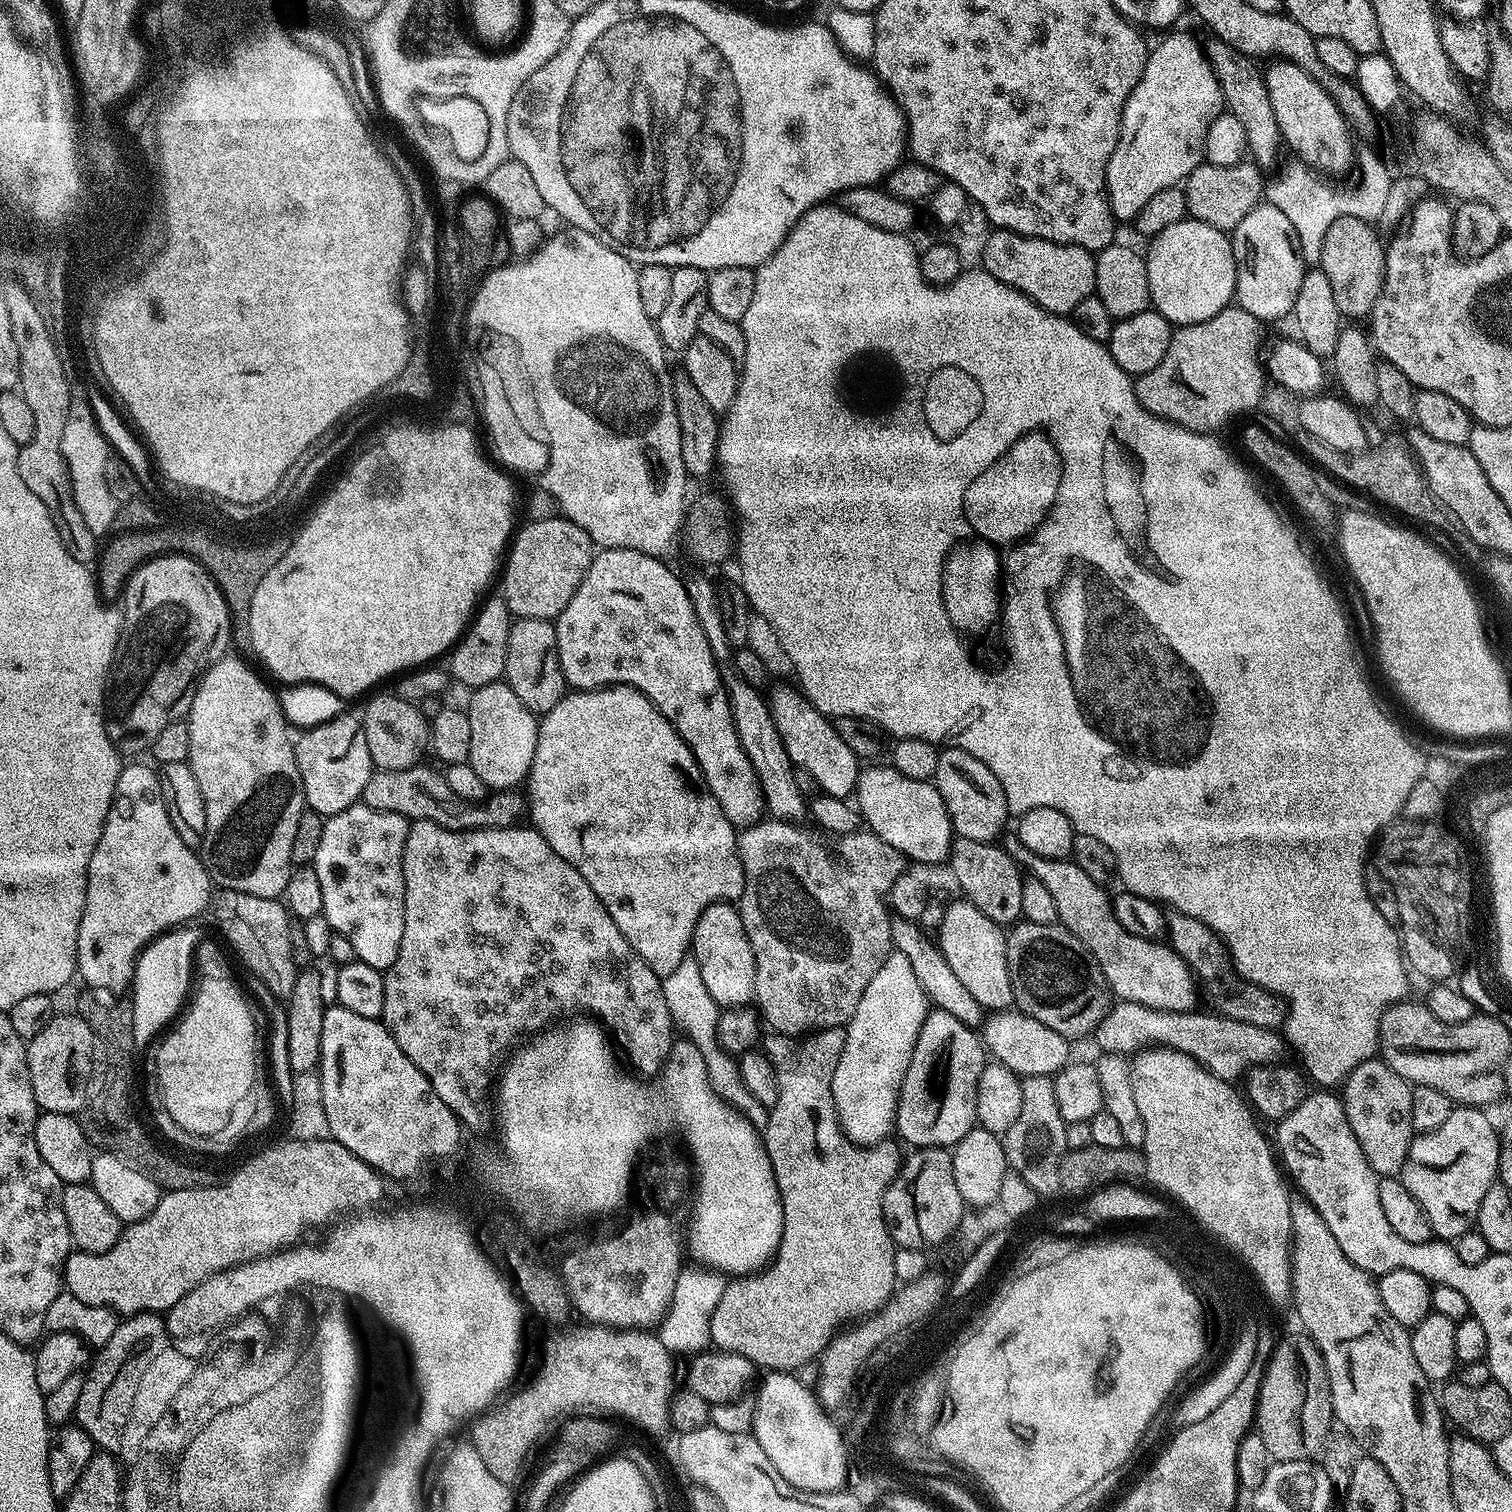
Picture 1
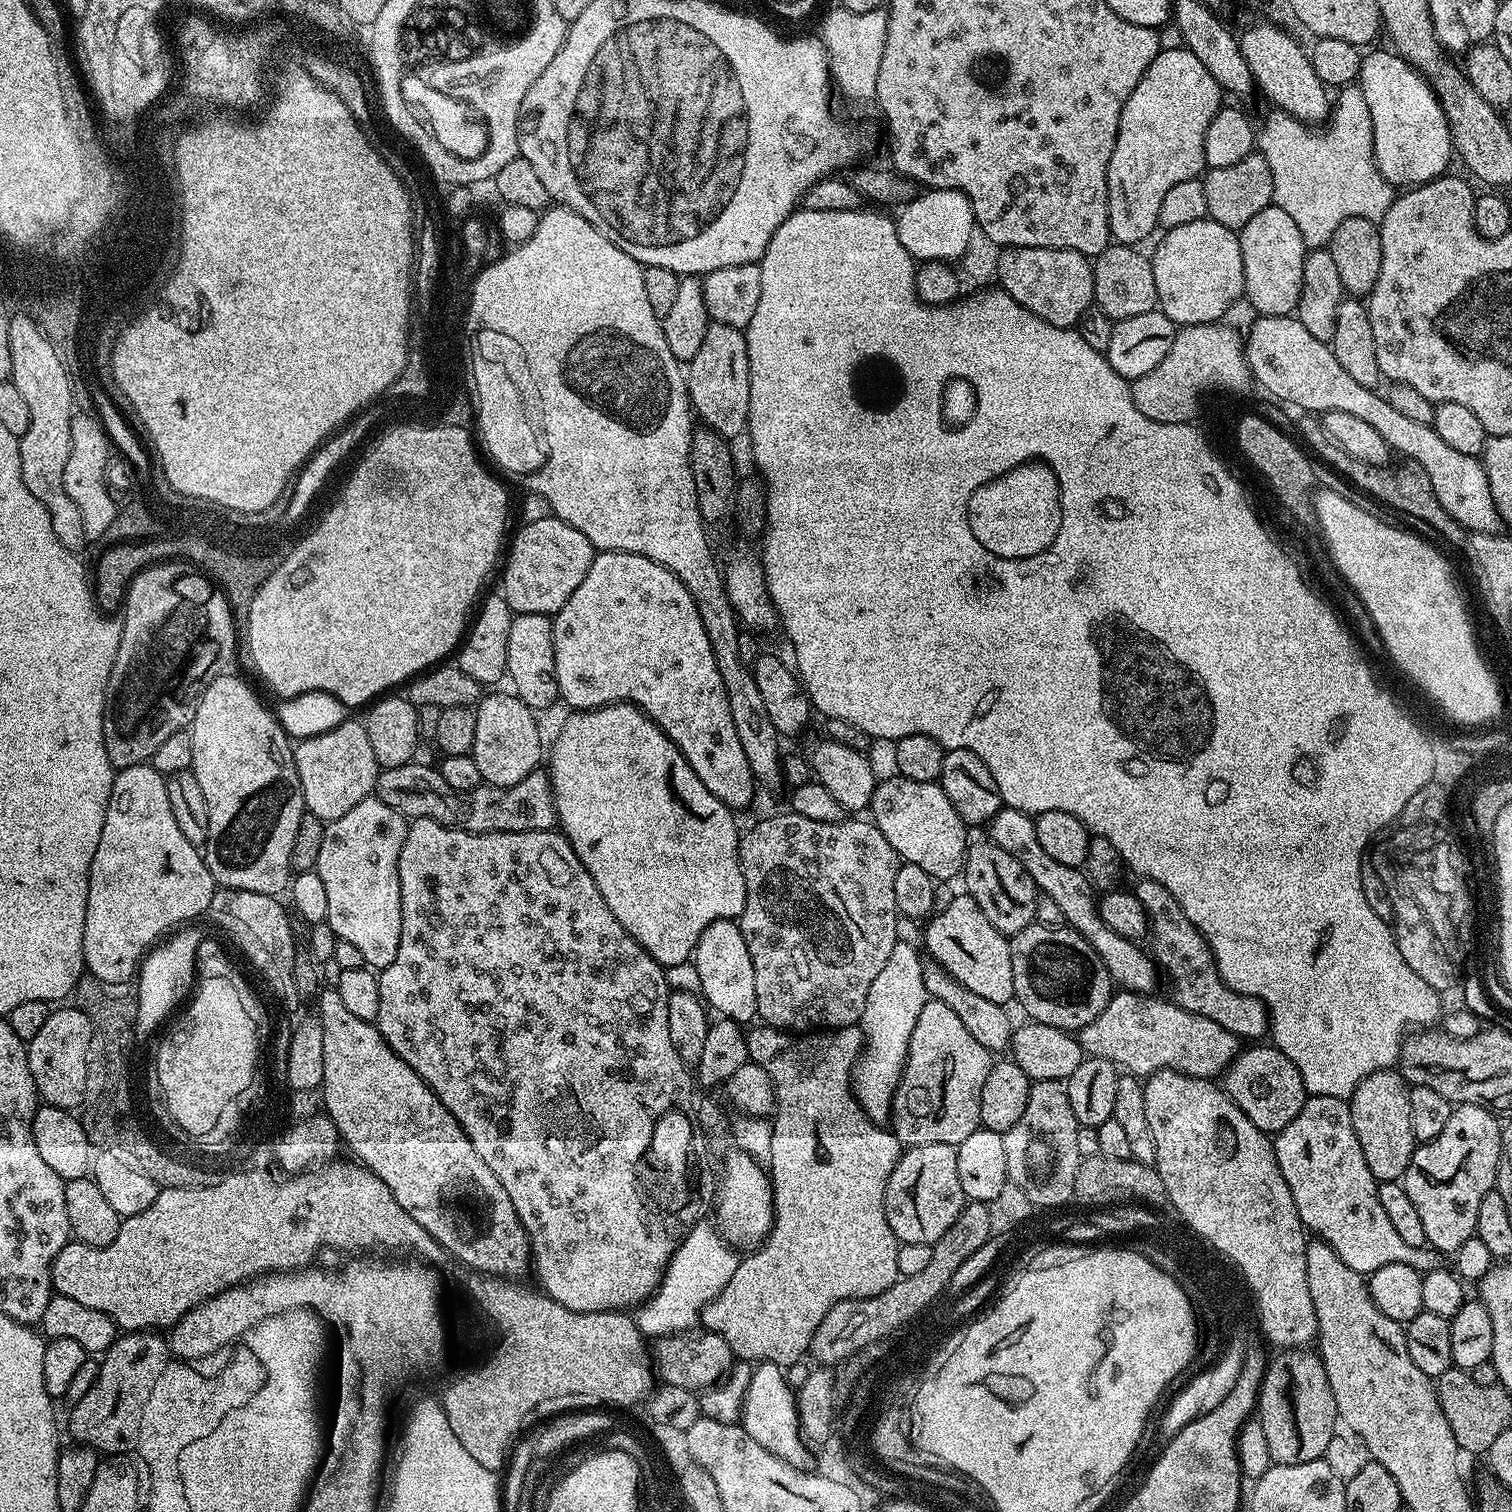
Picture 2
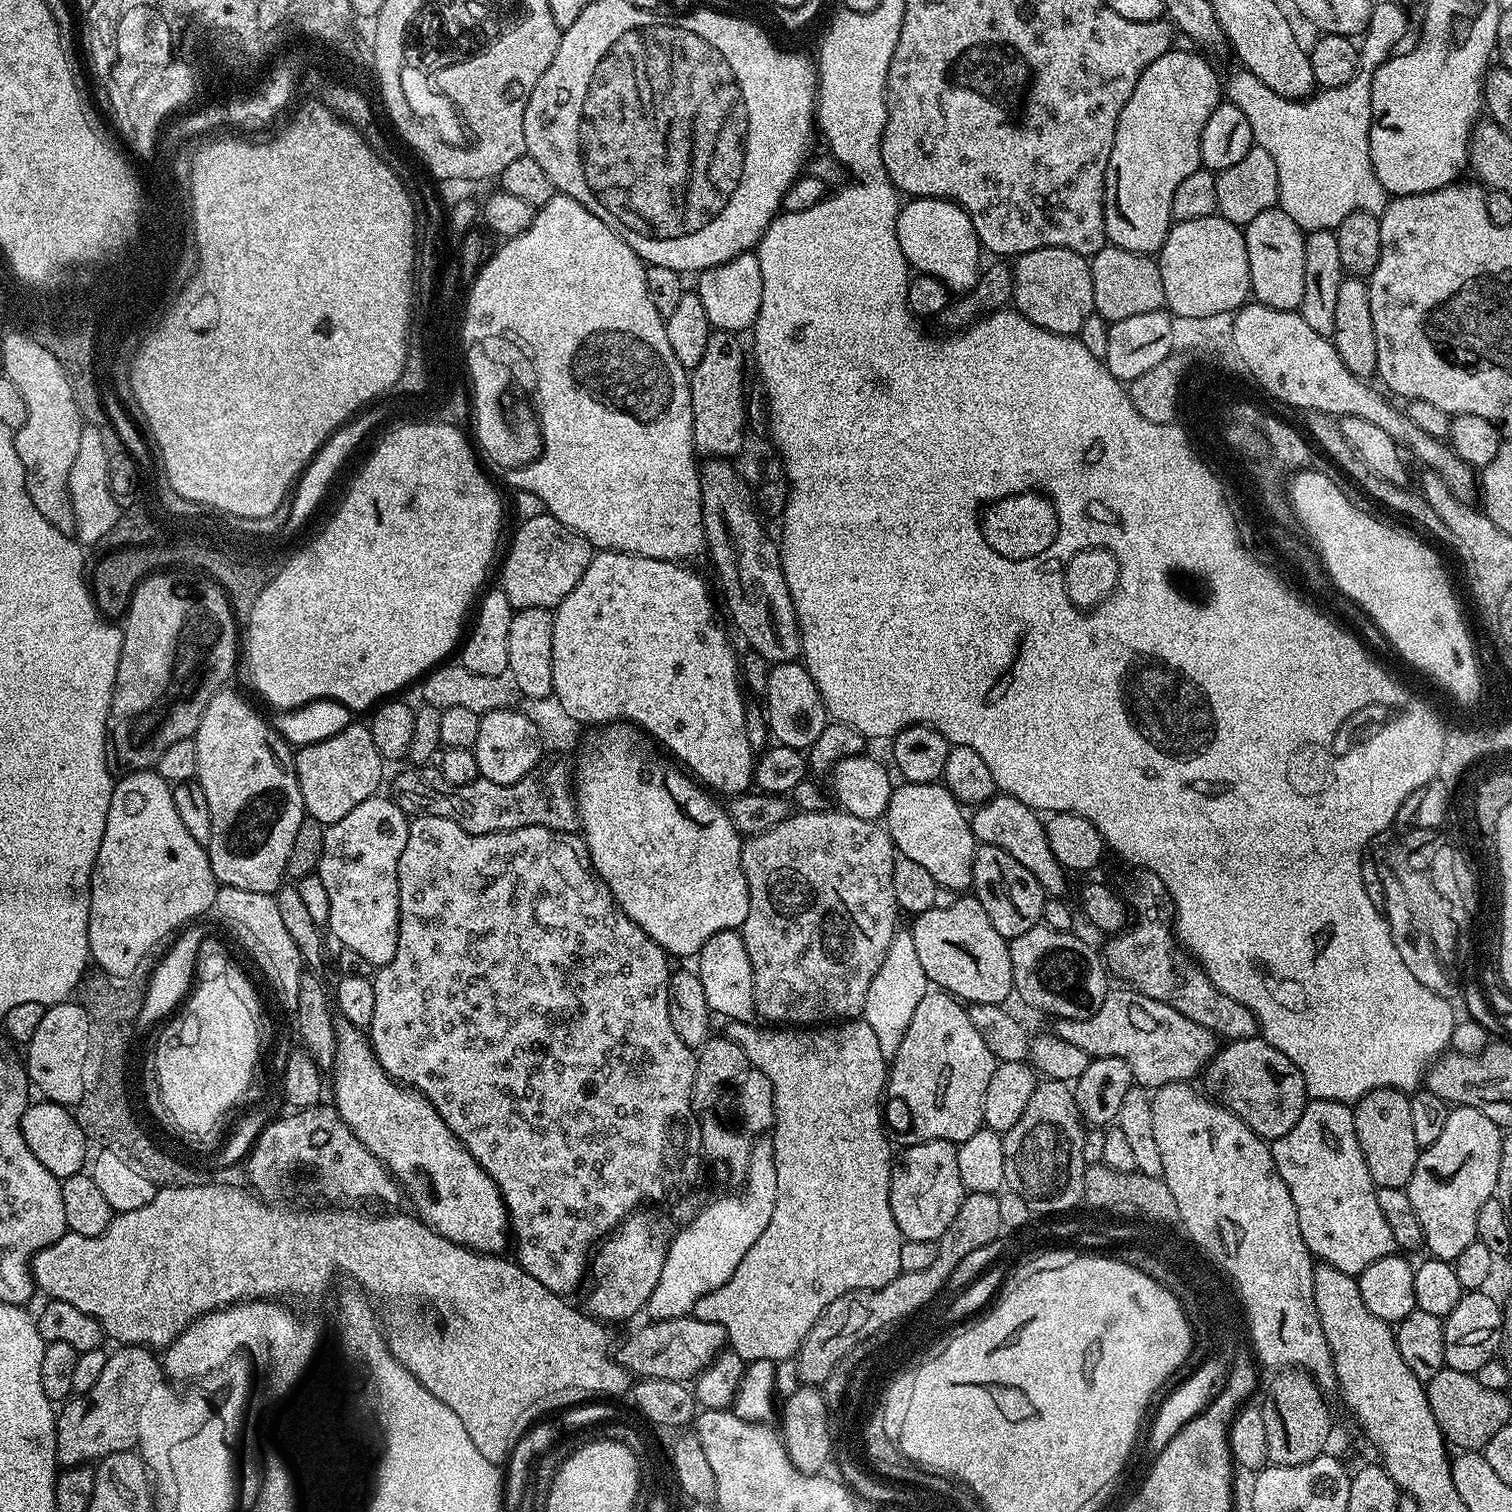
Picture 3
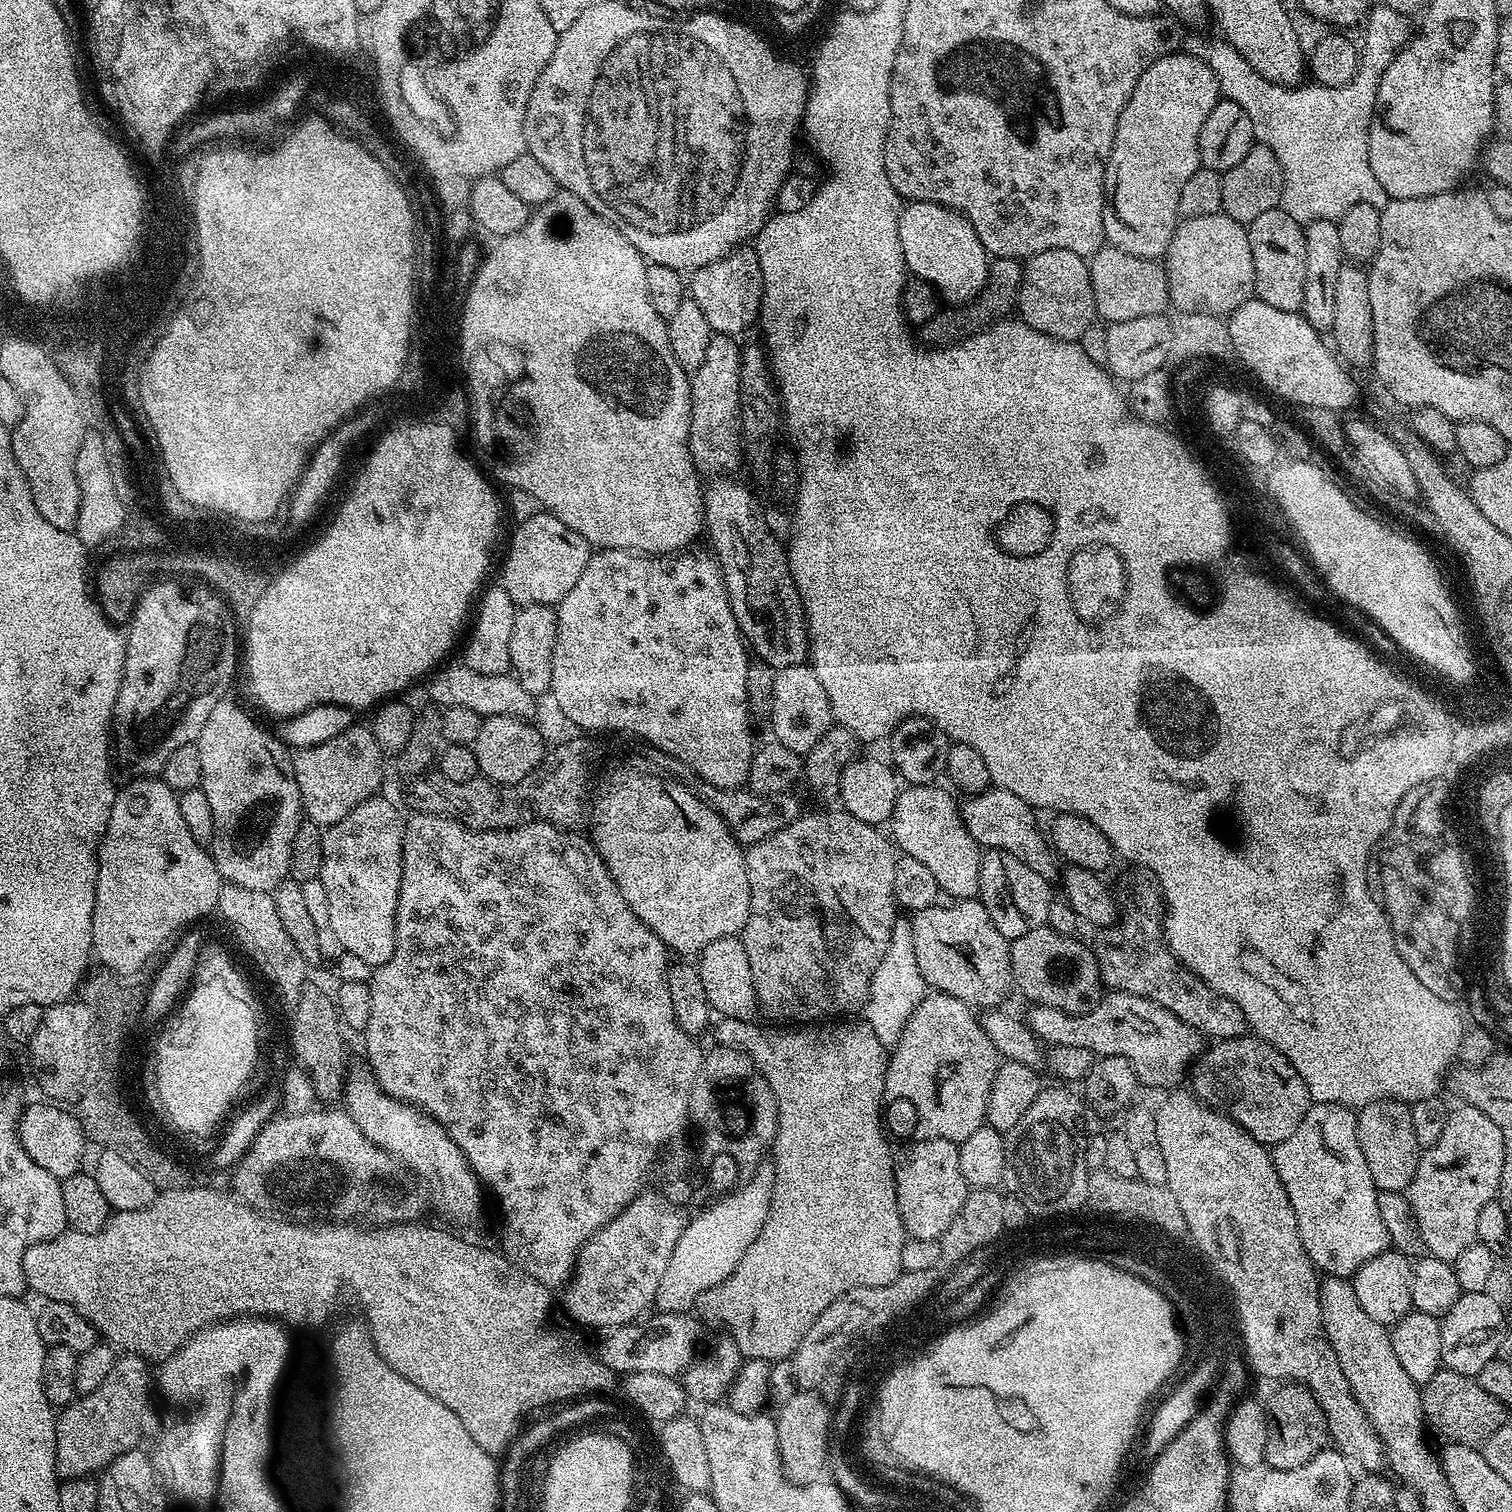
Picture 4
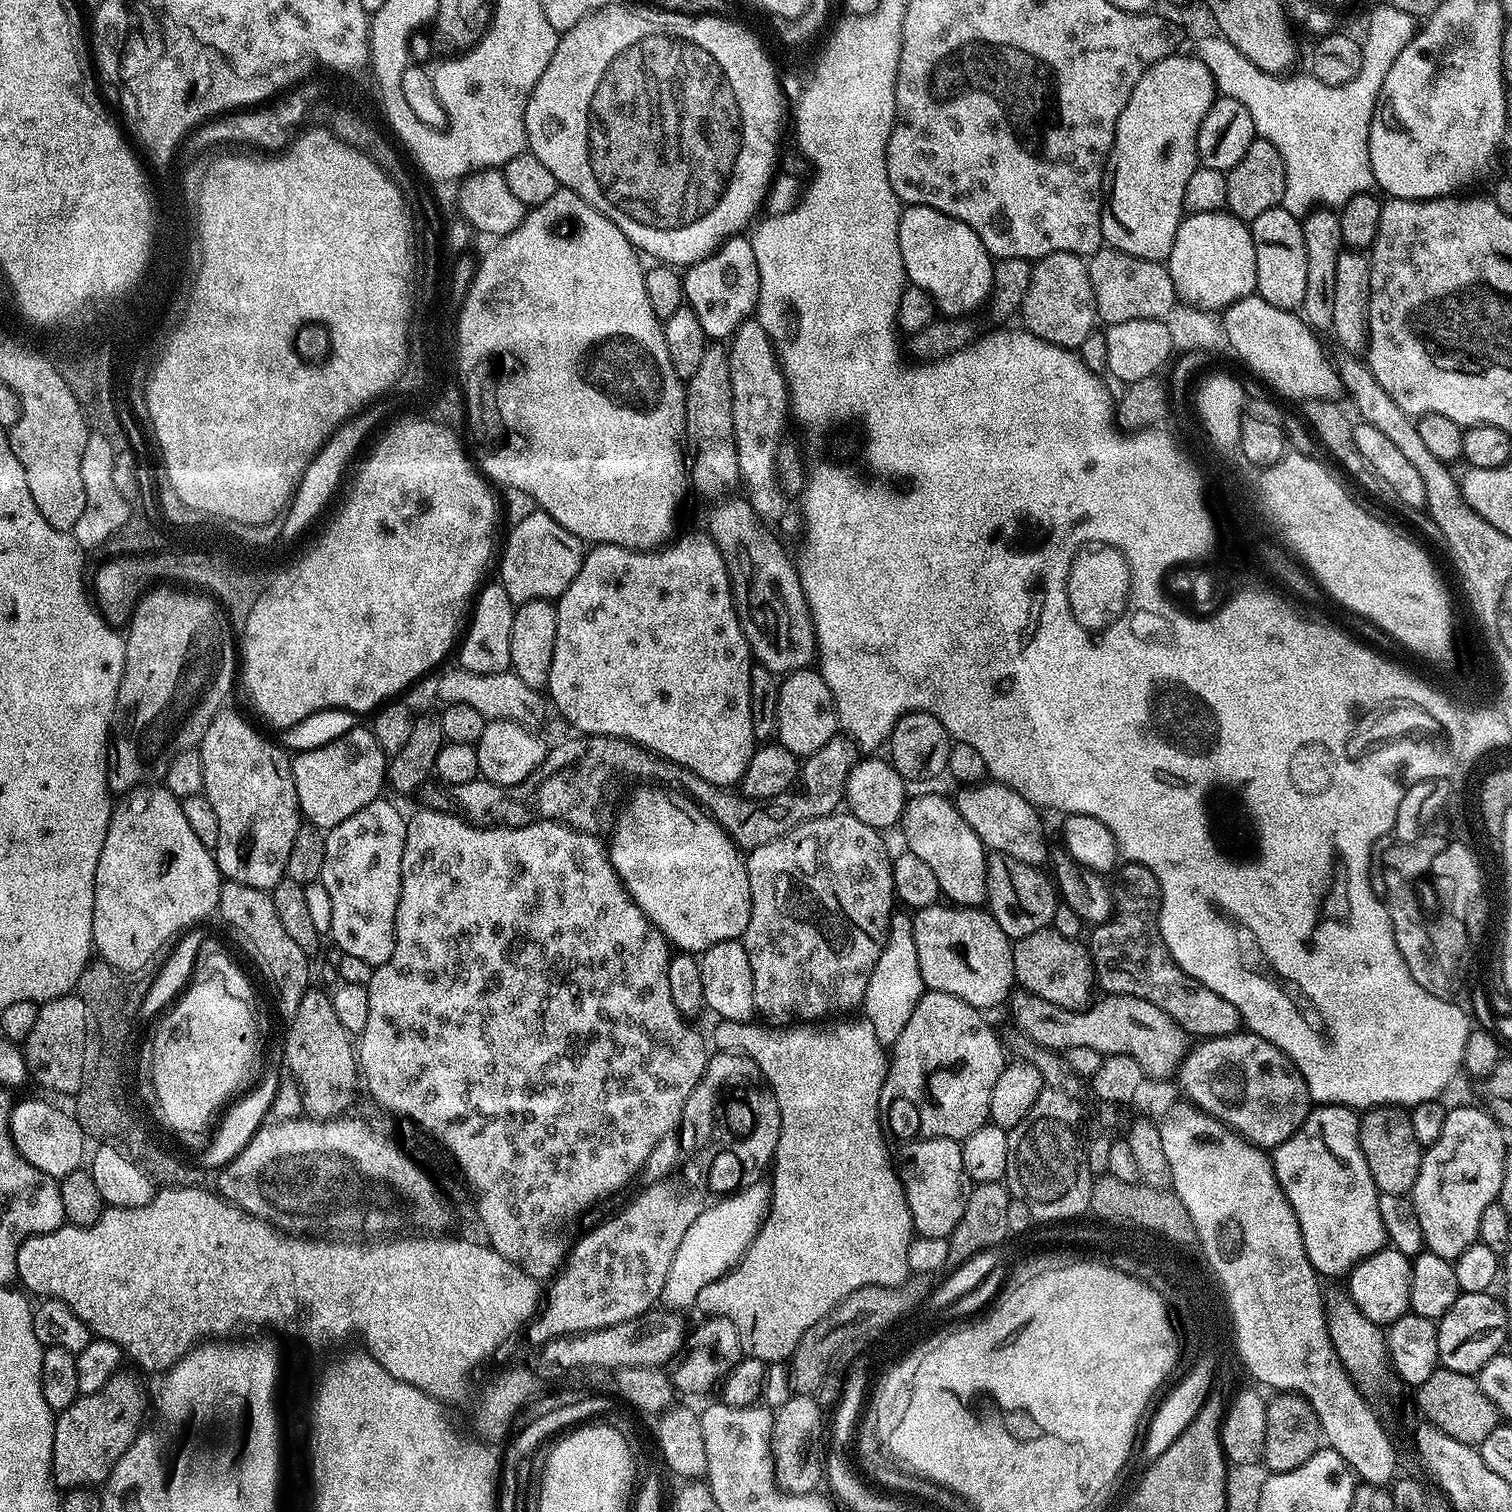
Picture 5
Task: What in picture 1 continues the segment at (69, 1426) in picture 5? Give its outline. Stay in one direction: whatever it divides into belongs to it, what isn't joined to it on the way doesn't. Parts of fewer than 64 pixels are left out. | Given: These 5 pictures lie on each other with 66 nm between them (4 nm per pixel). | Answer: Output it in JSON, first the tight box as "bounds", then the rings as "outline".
{"bounds":[75,1312,169,1465],"outline":[[[140,1312],[117,1323],[110,1342],[98,1349],[87,1369],[75,1423],[90,1434],[97,1449],[119,1458],[123,1465],[128,1464],[128,1428],[132,1428],[132,1420],[136,1420],[136,1396],[140,1396],[140,1384],[146,1384],[157,1369],[156,1359],[160,1355],[163,1357],[169,1348],[165,1317],[155,1312]]]}

